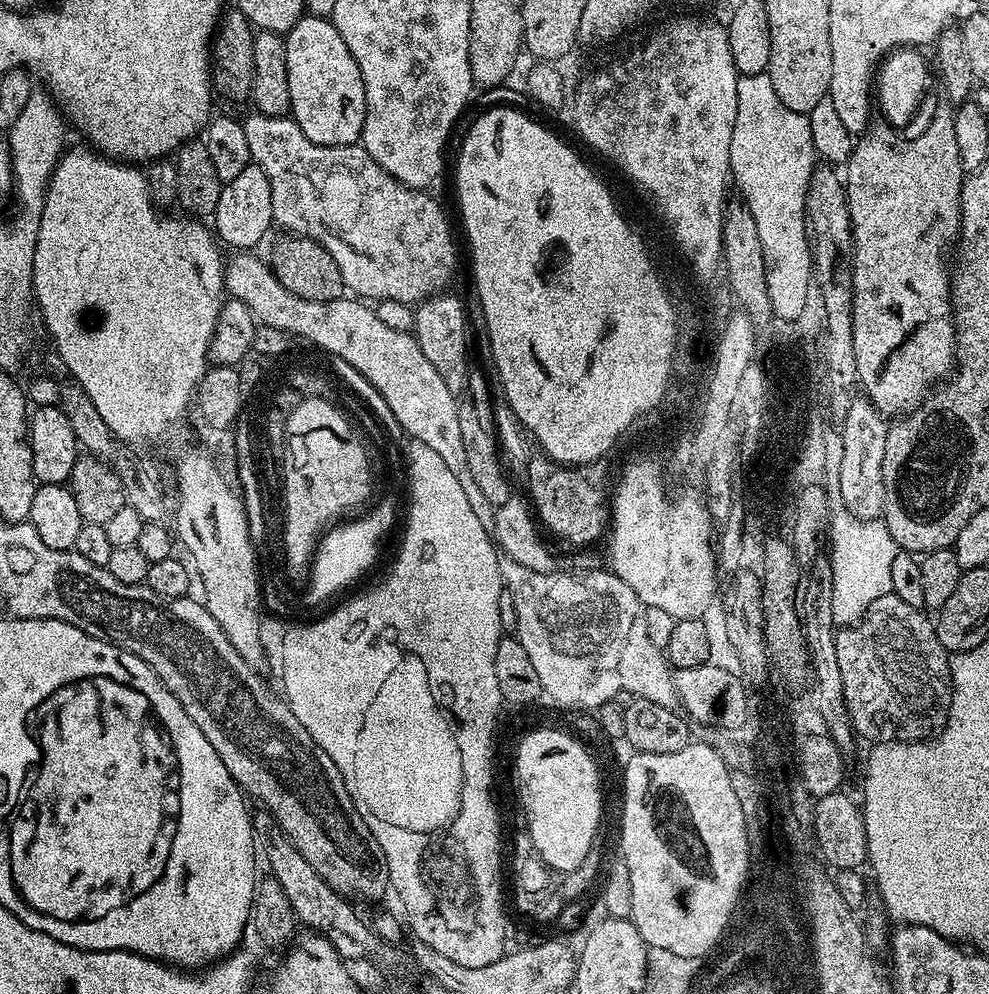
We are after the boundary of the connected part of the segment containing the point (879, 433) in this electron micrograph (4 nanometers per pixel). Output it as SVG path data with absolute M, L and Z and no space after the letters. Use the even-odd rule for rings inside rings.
M867 398L853 399L843 409L844 421L839 421L838 435L842 448L835 469L836 484L840 487L839 503L859 520L875 520L884 511L884 484L882 483L882 454L886 450L886 420L875 404Z

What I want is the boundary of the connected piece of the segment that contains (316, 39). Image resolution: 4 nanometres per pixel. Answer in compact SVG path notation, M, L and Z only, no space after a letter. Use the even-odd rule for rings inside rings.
M301 16L284 36L284 45L286 78L290 82L290 116L302 134L310 142L331 148L357 143L366 122L366 86L354 54L346 50L346 42L342 42L342 34L338 34L331 19Z

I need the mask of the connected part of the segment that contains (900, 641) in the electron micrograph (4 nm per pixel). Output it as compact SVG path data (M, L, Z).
M880 594L874 602L870 602L867 608L858 619L851 623L843 625L835 633L837 656L839 669L842 672L842 690L845 694L846 710L849 712L849 718L852 721L852 729L857 737L872 740L871 742L911 742L913 740L926 740L935 737L940 729L948 722L948 707L952 701L952 675L950 666L952 661L950 654L938 642L935 623L930 619L927 611L910 606L910 602L902 602L902 598L891 594Z

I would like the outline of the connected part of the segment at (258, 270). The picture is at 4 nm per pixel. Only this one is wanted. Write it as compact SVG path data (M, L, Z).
M244 250L239 254L232 254L232 257L230 255L227 257L224 265L225 293L231 299L243 302L256 317L257 325L274 327L275 330L284 331L289 335L303 334L308 339L309 345L315 346L319 351L340 355L342 359L354 366L358 373L362 374L362 377L366 378L386 400L386 405L390 406L394 418L399 422L403 431L411 439L417 440L419 444L430 446L430 450L436 451L442 457L442 462L446 462L447 468L458 478L462 491L466 493L466 502L470 502L474 515L478 517L478 522L482 522L484 528L492 530L495 526L496 508L486 498L486 494L478 490L478 482L474 482L474 477L470 474L470 466L466 462L466 445L462 443L462 426L458 426L457 393L450 391L446 382L442 382L442 374L438 374L438 370L430 366L426 354L422 354L422 350L416 344L415 335L386 326L371 307L367 308L369 306L367 303L356 298L338 300L298 298L298 294L290 294L290 290L286 290L282 282L278 282L278 278L265 261L263 264L258 257L252 255L256 254Z

